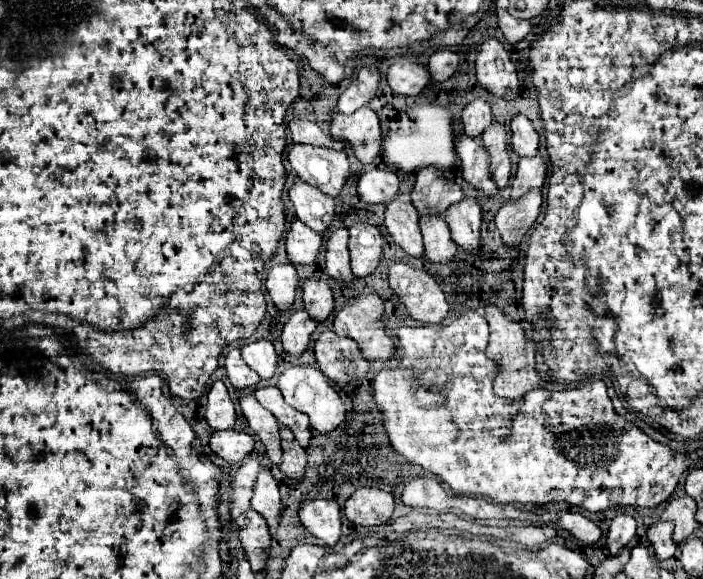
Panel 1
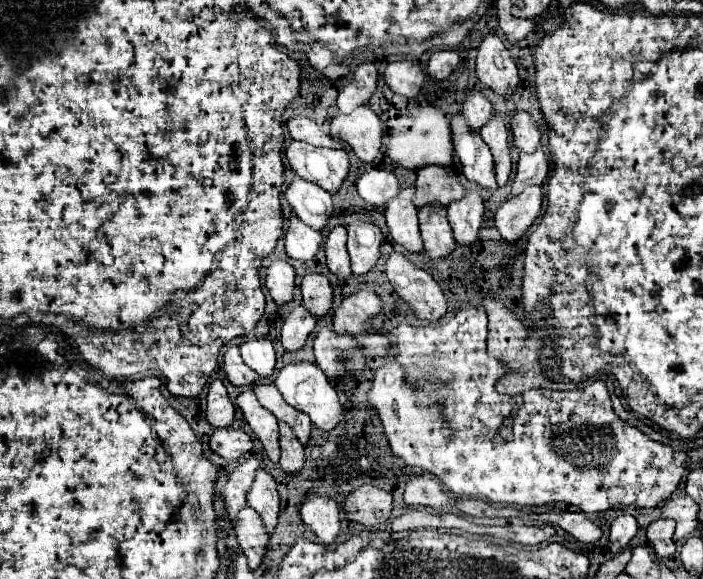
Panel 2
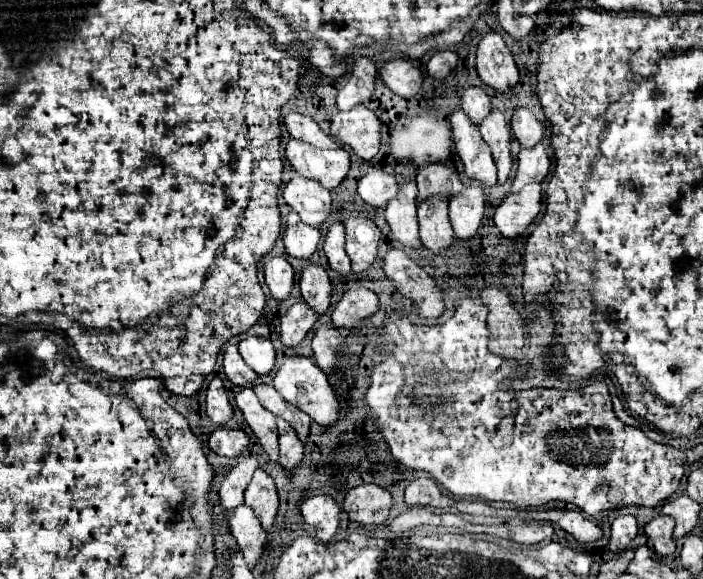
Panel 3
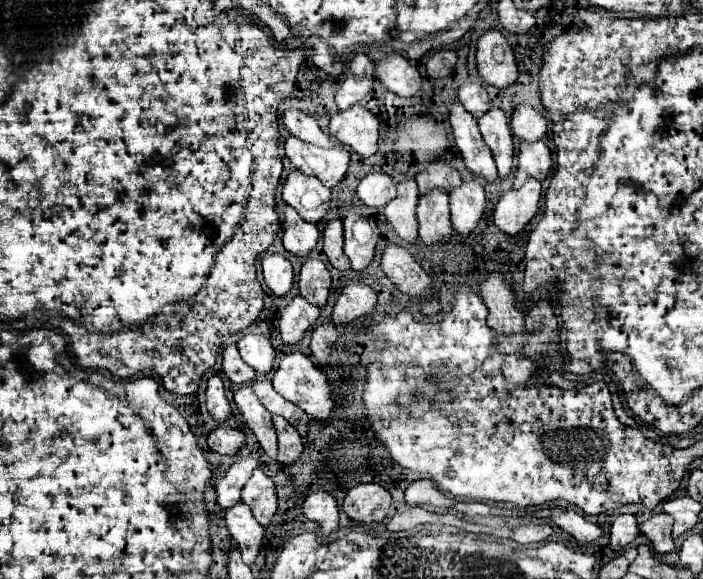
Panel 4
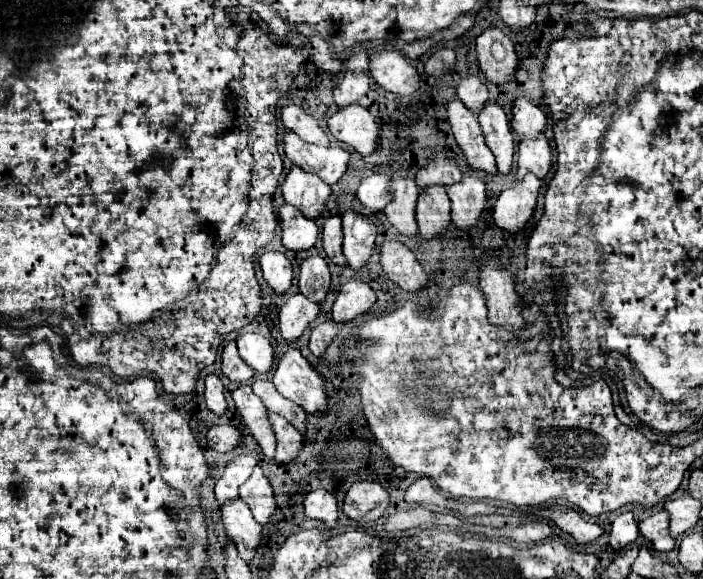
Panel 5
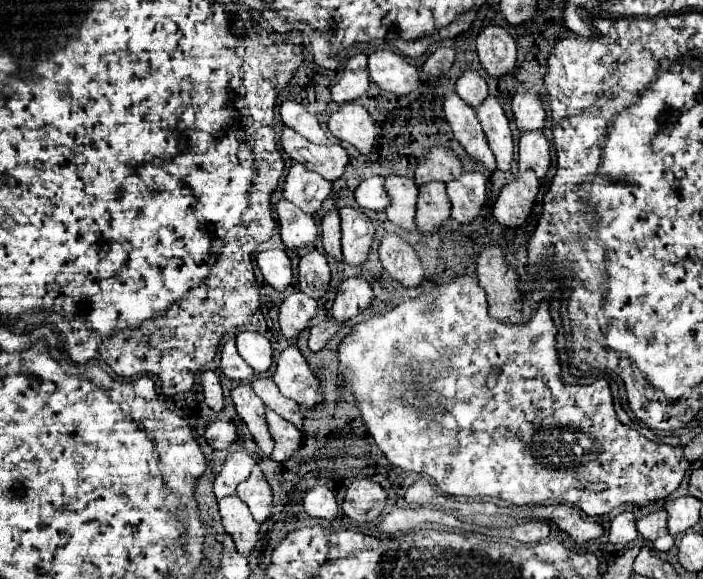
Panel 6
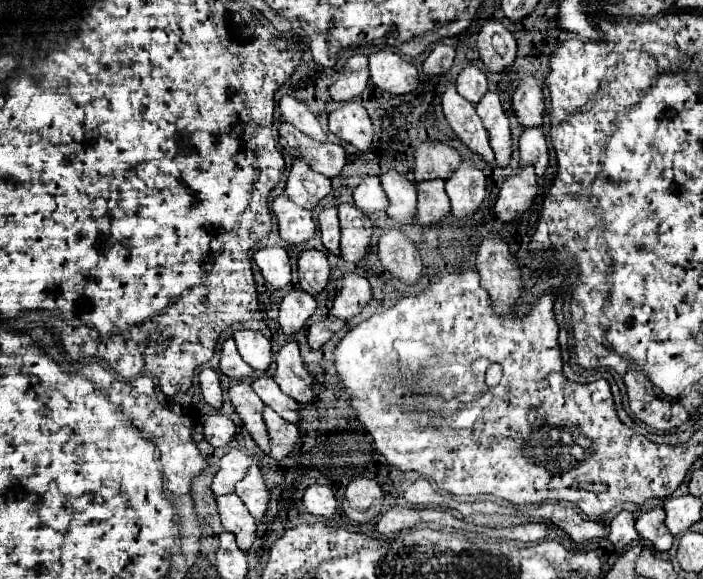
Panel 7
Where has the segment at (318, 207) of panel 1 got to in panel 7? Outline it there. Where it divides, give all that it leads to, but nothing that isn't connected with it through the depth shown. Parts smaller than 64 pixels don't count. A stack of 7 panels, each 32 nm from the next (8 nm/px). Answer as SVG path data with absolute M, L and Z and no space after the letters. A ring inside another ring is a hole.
M294 160L284 194L298 206L306 210L314 210L318 202L330 194L330 180L326 176L320 176L318 172L312 172L308 164L302 160Z

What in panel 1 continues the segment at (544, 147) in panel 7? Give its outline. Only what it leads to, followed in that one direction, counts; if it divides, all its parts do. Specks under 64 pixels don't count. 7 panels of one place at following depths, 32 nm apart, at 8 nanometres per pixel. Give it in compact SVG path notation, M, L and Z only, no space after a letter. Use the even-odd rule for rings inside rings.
M540 154L534 156L532 160L522 158L518 162L518 170L512 180L512 200L516 202L530 190L540 190L544 186L544 180L546 180L546 164Z

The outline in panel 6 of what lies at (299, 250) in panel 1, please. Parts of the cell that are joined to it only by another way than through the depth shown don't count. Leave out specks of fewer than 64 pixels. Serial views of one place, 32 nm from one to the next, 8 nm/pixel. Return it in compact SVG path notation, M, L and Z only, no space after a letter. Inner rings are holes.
M280 200L276 204L276 214L280 220L280 236L288 248L302 248L316 240L318 228L312 216L304 216L300 208L290 204L288 200Z

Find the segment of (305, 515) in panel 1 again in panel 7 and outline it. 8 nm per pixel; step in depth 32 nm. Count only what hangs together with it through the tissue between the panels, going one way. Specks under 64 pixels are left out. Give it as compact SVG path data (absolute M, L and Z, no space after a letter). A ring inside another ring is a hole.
M314 484L304 492L302 498L306 512L314 514L314 516L324 516L324 518L332 518L336 512L336 498L334 492L328 486L320 486Z

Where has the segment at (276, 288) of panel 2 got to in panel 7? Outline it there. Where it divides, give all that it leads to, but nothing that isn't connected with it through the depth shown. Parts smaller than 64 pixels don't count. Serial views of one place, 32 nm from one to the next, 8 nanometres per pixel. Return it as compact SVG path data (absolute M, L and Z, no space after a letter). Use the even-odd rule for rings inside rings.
M274 246L274 248L264 248L264 250L258 250L254 254L254 260L264 276L266 282L270 282L274 288L284 288L288 282L290 282L290 258L288 258L288 252L280 246Z

